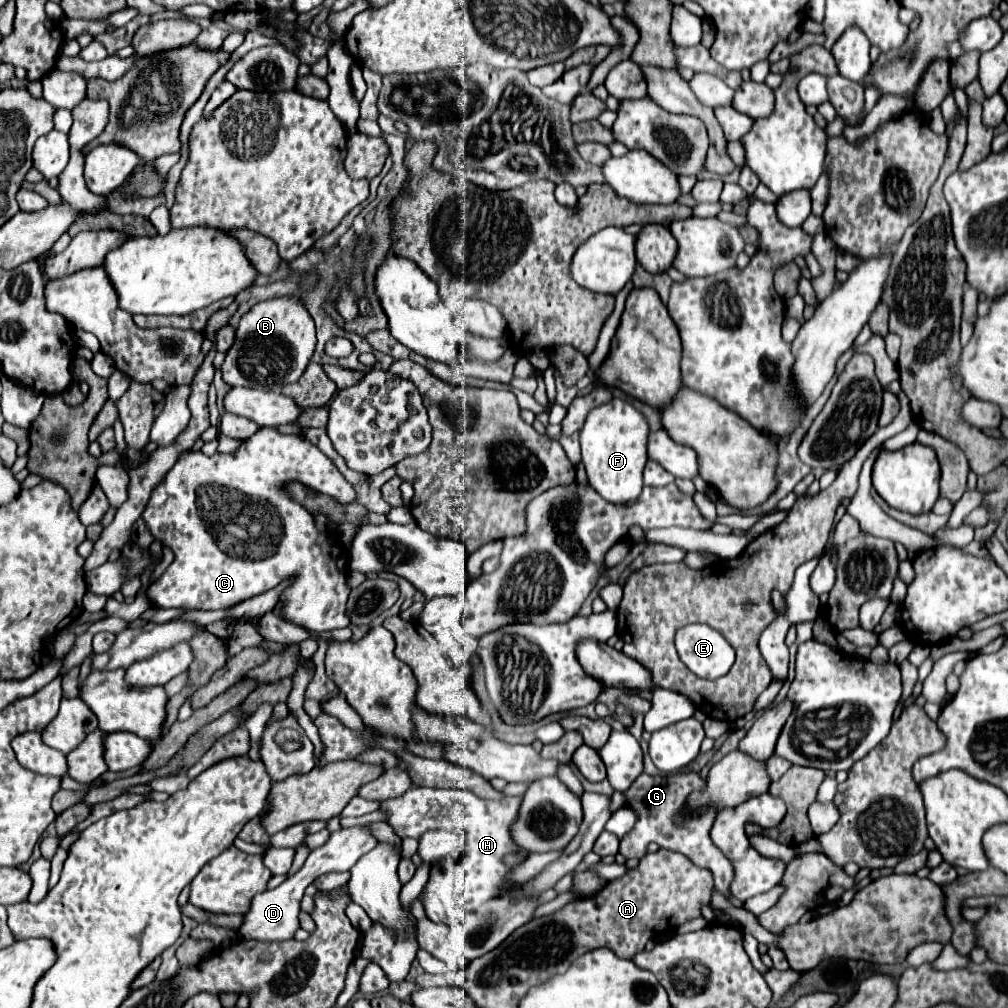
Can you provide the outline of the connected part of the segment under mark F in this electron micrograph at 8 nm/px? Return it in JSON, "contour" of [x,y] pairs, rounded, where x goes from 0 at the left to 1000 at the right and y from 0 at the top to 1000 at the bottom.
{"contour":[[[608,395],[588,405],[576,425],[576,454],[586,482],[606,500],[622,500],[634,494],[638,484],[638,464],[642,458],[644,421],[628,401]]]}

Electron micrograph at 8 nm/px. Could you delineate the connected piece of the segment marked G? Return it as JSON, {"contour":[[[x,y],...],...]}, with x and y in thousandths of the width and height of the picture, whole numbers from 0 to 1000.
{"contour":[[[680,766],[680,768],[664,768],[664,770],[642,770],[636,768],[628,780],[620,786],[622,790],[622,798],[632,806],[632,817],[630,821],[618,829],[616,839],[614,839],[614,847],[618,847],[620,851],[638,851],[640,849],[640,841],[644,835],[652,835],[656,841],[662,841],[666,845],[676,845],[680,847],[686,855],[689,855],[691,859],[697,859],[701,863],[707,865],[709,871],[709,881],[723,891],[725,889],[725,873],[729,869],[729,863],[725,861],[725,855],[721,853],[721,849],[717,849],[717,845],[713,845],[713,841],[709,841],[709,837],[703,831],[703,823],[709,812],[709,804],[701,802],[697,804],[697,810],[691,810],[684,815],[680,815],[678,819],[668,819],[666,813],[668,810],[678,804],[680,792],[691,784],[697,782],[697,772],[689,766]]]}

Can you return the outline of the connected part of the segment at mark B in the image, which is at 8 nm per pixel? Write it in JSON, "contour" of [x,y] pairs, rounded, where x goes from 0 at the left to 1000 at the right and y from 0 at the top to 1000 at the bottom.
{"contour":[[[277,294],[253,302],[233,327],[233,339],[219,363],[225,383],[245,383],[277,389],[283,381],[299,375],[313,349],[313,323],[297,294]]]}

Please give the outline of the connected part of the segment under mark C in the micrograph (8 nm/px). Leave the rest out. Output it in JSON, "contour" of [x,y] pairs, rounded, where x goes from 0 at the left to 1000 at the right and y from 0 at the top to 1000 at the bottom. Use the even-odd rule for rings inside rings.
{"contour":[[[257,425],[247,437],[243,437],[239,442],[237,442],[237,446],[235,448],[231,448],[231,450],[217,450],[217,452],[203,452],[201,448],[193,448],[193,446],[184,446],[184,448],[180,448],[178,450],[178,454],[176,454],[176,458],[174,458],[174,462],[164,470],[164,474],[150,486],[150,494],[148,494],[148,498],[146,498],[146,502],[144,502],[144,506],[142,506],[142,510],[140,510],[140,514],[144,516],[144,520],[146,520],[146,524],[148,524],[148,528],[150,528],[150,532],[154,534],[154,536],[158,536],[162,542],[166,542],[166,544],[170,544],[172,546],[172,550],[174,550],[174,556],[168,560],[168,563],[146,583],[146,593],[150,595],[150,599],[156,599],[158,603],[188,603],[188,605],[217,605],[217,603],[227,603],[227,601],[233,601],[235,597],[241,597],[241,595],[245,595],[245,593],[249,593],[249,591],[255,591],[255,589],[259,589],[259,587],[263,587],[263,585],[269,585],[269,583],[273,583],[281,573],[285,573],[285,571],[295,571],[295,575],[287,581],[287,583],[283,583],[281,585],[281,589],[279,589],[279,595],[281,595],[281,609],[283,609],[283,615],[287,615],[287,617],[293,617],[293,619],[297,619],[297,621],[303,621],[303,623],[309,623],[309,625],[332,625],[332,623],[342,623],[342,621],[346,621],[346,613],[344,613],[344,609],[342,609],[342,597],[344,597],[344,591],[346,591],[346,581],[344,581],[344,546],[340,546],[340,542],[338,542],[338,538],[336,538],[336,534],[328,534],[328,532],[322,532],[322,530],[316,530],[316,526],[313,524],[313,518],[311,518],[311,512],[299,502],[299,500],[293,500],[291,496],[287,496],[287,492],[279,486],[279,482],[283,480],[283,478],[289,478],[289,476],[295,476],[295,478],[299,478],[299,480],[309,480],[309,468],[305,466],[305,464],[320,464],[320,480],[322,480],[322,490],[328,490],[328,492],[332,492],[334,496],[338,496],[338,498],[350,498],[352,496],[352,486],[348,484],[348,480],[338,472],[338,468],[330,462],[330,458],[313,442],[313,440],[309,440],[305,435],[299,435],[299,433],[291,433],[291,431],[277,431],[273,425]],[[199,508],[209,508],[209,520],[205,518],[205,516],[201,516],[201,512],[199,512]],[[235,510],[247,510],[247,520],[243,522],[243,520],[237,520],[235,518]],[[237,522],[243,522],[243,524],[249,524],[249,528],[247,528],[247,536],[241,540],[241,536],[235,536],[233,538],[233,546],[235,546],[235,552],[227,552],[225,548],[221,548],[217,542],[215,542],[215,530],[213,530],[213,524],[237,524]],[[243,550],[267,550],[267,552],[259,552],[259,554],[247,554],[247,552],[243,552]]]}

